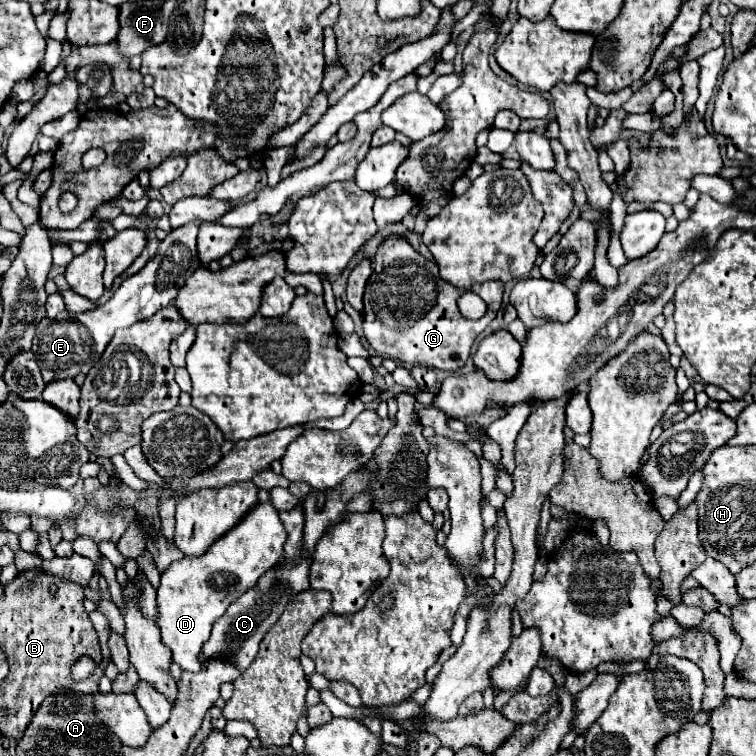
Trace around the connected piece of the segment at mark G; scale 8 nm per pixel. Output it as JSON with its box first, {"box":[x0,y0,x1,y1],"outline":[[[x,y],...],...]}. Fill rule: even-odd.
{"box":[362,235,504,371],"outline":[[[392,235],[378,245],[374,269],[364,289],[362,311],[364,337],[378,355],[392,357],[408,365],[420,363],[442,371],[458,371],[460,367],[464,367],[474,339],[488,327],[488,323],[496,317],[500,309],[504,285],[500,281],[472,285],[472,291],[486,301],[488,311],[482,319],[468,321],[460,315],[456,307],[456,301],[464,293],[464,289],[448,285],[436,273],[436,265],[414,251],[406,237]],[[376,307],[382,307],[382,311],[388,311],[386,307],[394,307],[390,311],[398,311],[400,315],[382,315]],[[382,321],[390,325],[386,325],[386,329],[378,329],[378,323]]]}

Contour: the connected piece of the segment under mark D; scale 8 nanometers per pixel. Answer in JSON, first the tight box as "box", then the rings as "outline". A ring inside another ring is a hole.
{"box":[156,503,286,671],"outline":[[[256,503],[256,507],[254,509],[250,509],[242,519],[240,519],[240,525],[236,523],[232,529],[228,529],[220,539],[216,539],[210,547],[208,547],[208,551],[204,553],[204,555],[200,555],[200,557],[182,557],[180,561],[176,561],[176,563],[172,563],[164,573],[162,573],[162,577],[160,577],[160,585],[158,585],[158,589],[156,589],[156,593],[158,593],[158,597],[156,597],[156,609],[158,609],[158,615],[156,615],[156,625],[160,627],[160,631],[162,631],[162,643],[172,651],[172,661],[174,663],[178,663],[182,669],[188,669],[188,671],[196,671],[196,669],[200,669],[200,661],[198,661],[198,655],[200,655],[200,651],[202,651],[202,645],[208,641],[208,637],[210,637],[210,631],[212,631],[212,625],[214,625],[214,621],[228,609],[228,605],[232,603],[232,601],[236,601],[242,593],[246,593],[248,589],[252,589],[256,583],[258,583],[258,579],[284,555],[284,549],[282,549],[282,545],[284,545],[284,541],[286,541],[286,531],[284,531],[284,527],[282,527],[282,521],[280,521],[280,517],[278,517],[278,511],[270,505],[270,503]]]}

